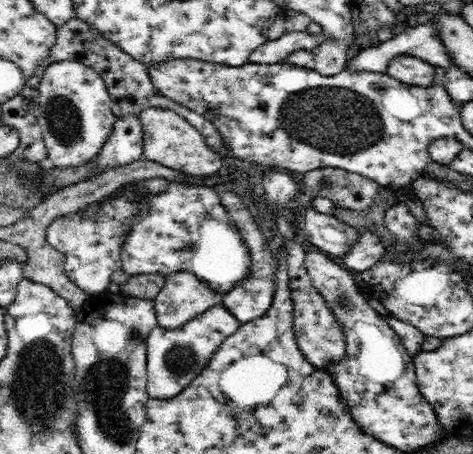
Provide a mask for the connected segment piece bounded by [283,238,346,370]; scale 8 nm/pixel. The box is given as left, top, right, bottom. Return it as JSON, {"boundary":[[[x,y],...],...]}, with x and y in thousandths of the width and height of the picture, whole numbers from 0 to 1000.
{"boundary":[[[628,526],[598,529],[598,542],[607,551],[609,612],[613,612],[613,650],[617,650],[619,727],[622,738],[647,791],[670,813],[693,815],[700,802],[710,802],[729,778],[732,742],[723,733],[723,720],[689,674],[681,650],[664,634],[645,586],[649,553]]]}

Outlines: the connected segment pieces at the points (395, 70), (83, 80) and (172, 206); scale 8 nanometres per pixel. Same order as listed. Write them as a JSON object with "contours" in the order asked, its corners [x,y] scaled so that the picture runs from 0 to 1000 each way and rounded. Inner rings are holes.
{"contours":[[[[848,119],[829,126],[818,161],[848,183],[903,192],[920,181],[920,148],[890,128]]],[[[156,134],[106,141],[82,178],[82,256],[99,346],[127,370],[165,366],[207,344],[243,267],[235,216],[216,170]]],[[[357,401],[347,423],[317,427],[309,463],[279,480],[254,551],[256,593],[279,608],[342,604],[349,612],[372,597],[402,597],[467,652],[524,608],[531,577],[516,542],[503,498],[452,412]]]]}

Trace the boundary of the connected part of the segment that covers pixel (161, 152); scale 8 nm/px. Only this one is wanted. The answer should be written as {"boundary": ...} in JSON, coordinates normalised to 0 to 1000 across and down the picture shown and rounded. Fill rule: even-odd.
{"boundary":[[[313,236],[294,251],[304,284],[302,339],[313,352],[383,374],[397,385],[450,388],[469,366],[471,341],[431,313],[419,284],[368,242]]]}

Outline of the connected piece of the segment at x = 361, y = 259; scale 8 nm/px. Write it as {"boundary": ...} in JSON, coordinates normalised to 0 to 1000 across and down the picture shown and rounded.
{"boundary":[[[784,500],[784,507],[757,511],[757,529],[717,577],[721,581],[729,577],[744,597],[763,601],[789,590],[816,555],[803,518]]]}

